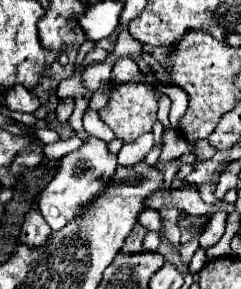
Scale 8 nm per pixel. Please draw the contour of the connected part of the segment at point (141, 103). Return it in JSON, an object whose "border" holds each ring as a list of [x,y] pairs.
{"border":[[[155,71],[151,73],[143,73],[141,77],[135,77],[127,83],[121,85],[113,85],[111,93],[109,93],[109,101],[107,105],[99,111],[101,121],[105,121],[117,139],[131,143],[135,141],[141,133],[149,133],[153,129],[153,123],[157,121],[157,95],[155,95],[155,87],[159,85],[159,77],[155,75]]]}

